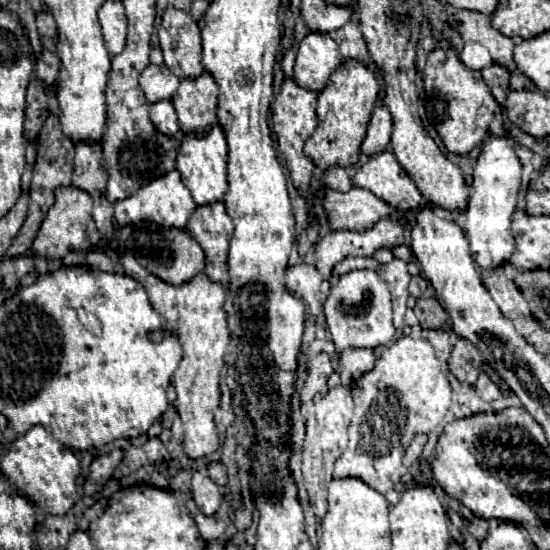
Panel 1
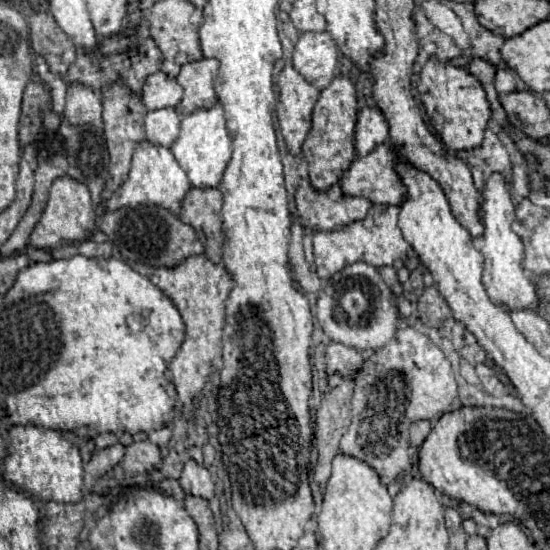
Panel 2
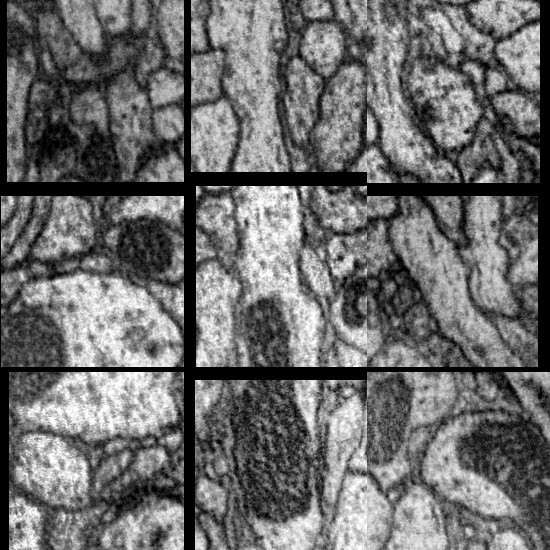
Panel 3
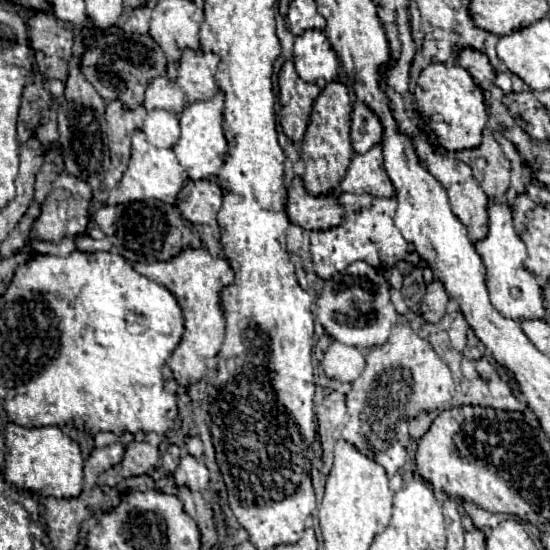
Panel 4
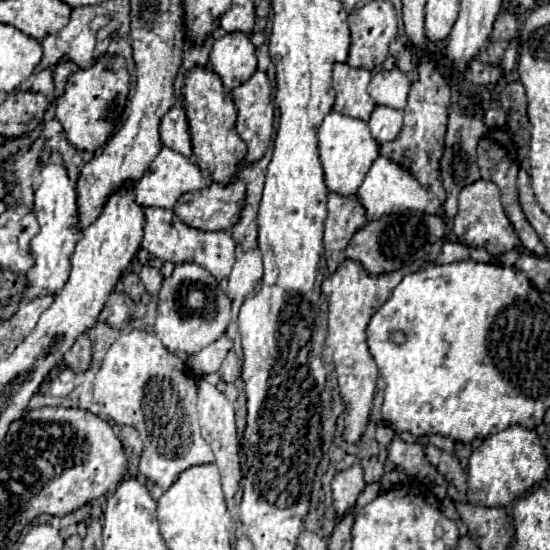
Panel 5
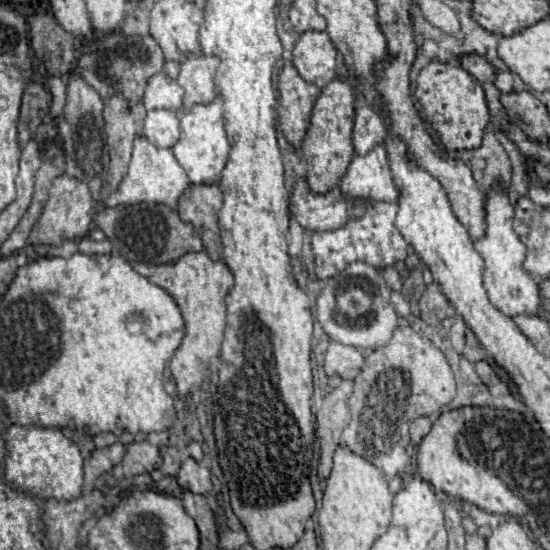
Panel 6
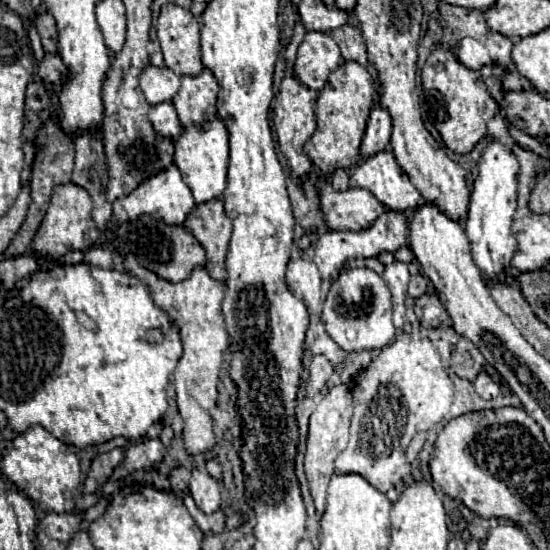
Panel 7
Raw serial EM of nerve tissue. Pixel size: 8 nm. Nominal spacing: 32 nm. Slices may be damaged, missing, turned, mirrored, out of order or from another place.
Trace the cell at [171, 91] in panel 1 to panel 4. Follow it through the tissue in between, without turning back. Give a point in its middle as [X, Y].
[167, 95]

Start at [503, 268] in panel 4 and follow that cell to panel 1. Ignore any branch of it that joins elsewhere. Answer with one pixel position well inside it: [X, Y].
[497, 177]

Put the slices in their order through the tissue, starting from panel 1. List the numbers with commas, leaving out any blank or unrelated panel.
1, 7, 5, 3, 2, 6, 4

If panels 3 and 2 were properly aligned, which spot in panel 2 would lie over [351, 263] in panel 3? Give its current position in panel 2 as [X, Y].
[339, 261]

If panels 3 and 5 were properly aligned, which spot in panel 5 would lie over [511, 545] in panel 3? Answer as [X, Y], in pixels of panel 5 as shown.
[38, 541]

